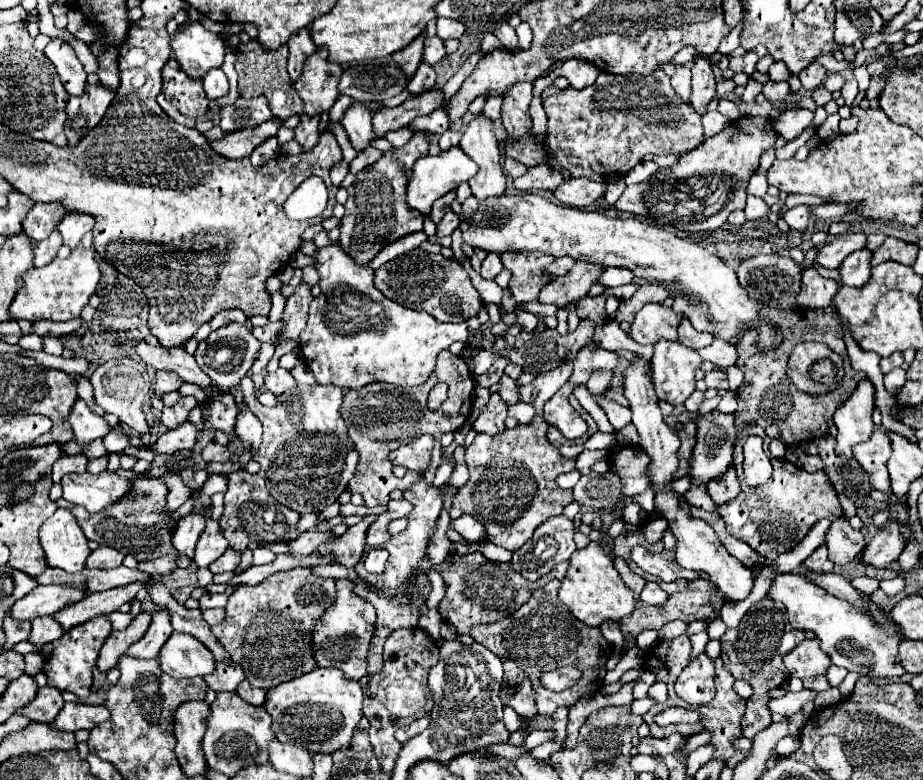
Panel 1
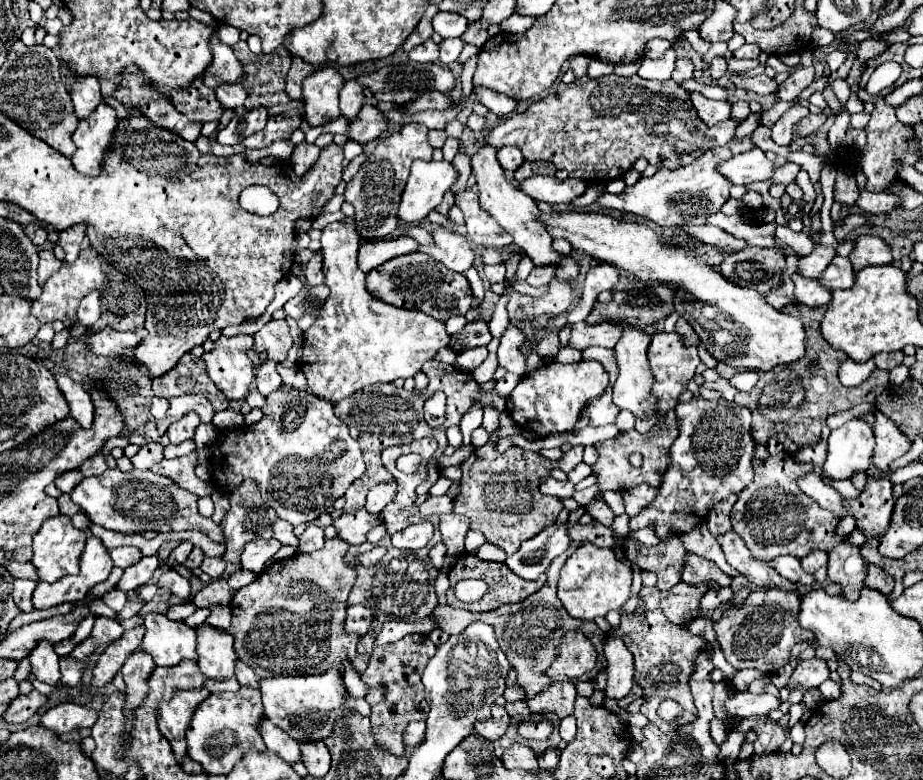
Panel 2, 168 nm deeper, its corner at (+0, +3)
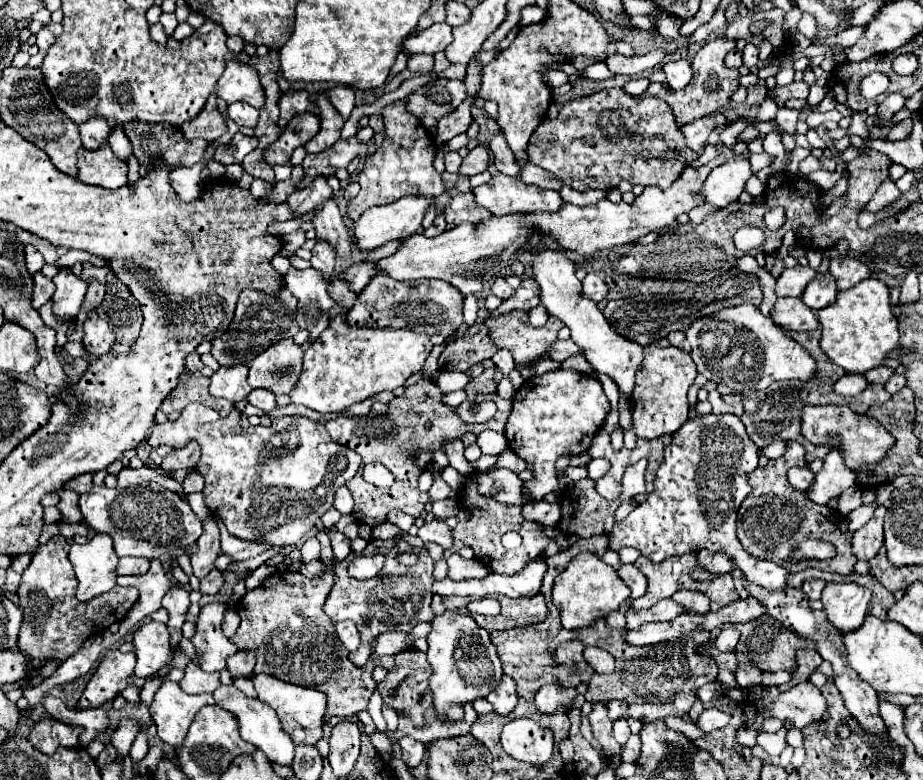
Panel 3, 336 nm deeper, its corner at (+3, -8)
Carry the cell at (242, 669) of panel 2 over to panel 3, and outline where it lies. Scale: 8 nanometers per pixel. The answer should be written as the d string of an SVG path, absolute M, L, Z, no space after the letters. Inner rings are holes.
M238 650L228 658L228 670L232 676L252 674L254 664L256 664L256 656L252 654L252 650Z

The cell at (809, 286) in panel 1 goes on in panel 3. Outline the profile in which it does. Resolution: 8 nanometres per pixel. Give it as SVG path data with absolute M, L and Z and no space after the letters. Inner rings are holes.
M778 298L770 310L772 320L786 332L812 332L818 328L816 312L800 298Z

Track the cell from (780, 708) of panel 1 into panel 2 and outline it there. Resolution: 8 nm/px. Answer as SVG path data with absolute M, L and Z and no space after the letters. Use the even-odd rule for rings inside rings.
M749 691L735 693L731 699L725 701L725 709L731 715L739 717L753 717L753 715L767 715L773 709L781 709L783 701L777 695L753 695Z

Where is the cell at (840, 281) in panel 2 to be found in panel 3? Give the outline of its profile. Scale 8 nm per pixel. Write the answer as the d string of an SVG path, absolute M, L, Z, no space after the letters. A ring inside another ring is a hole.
M818 274L804 288L802 302L812 310L820 310L820 308L830 306L836 300L836 294L838 290L836 290L836 282L832 280L832 274Z

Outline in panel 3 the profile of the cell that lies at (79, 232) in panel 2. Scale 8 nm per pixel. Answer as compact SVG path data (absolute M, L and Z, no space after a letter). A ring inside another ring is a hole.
M64 268L54 276L56 292L52 296L52 312L58 316L60 322L76 320L80 306L84 302L86 284L72 274L72 270Z

